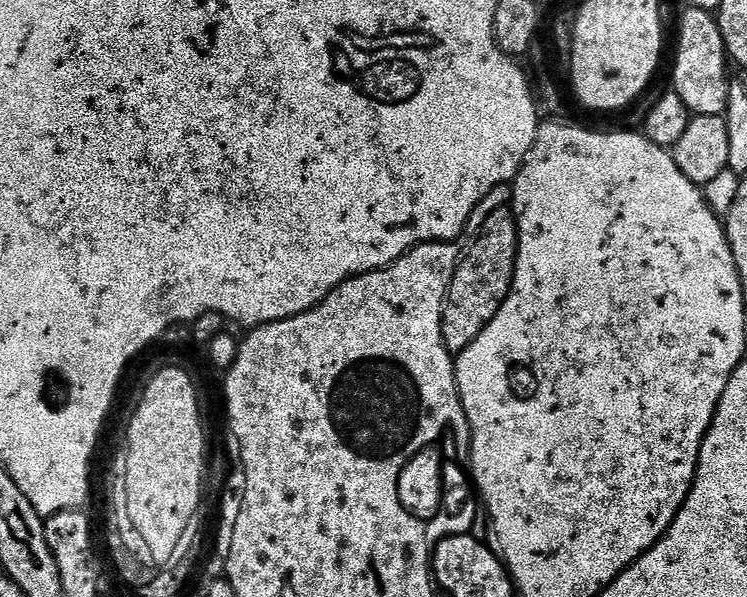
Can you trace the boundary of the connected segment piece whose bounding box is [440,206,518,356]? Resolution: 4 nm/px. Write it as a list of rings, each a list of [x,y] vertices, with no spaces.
[[[506,206],[494,210],[472,236],[472,242],[463,248],[456,261],[440,320],[443,345],[453,356],[463,352],[493,320],[512,289],[518,242],[515,213]]]

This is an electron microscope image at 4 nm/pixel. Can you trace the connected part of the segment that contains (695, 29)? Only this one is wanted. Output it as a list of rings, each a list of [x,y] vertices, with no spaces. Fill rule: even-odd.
[[[685,7],[683,11],[680,16],[680,29],[676,32],[676,61],[672,64],[671,87],[682,98],[682,102],[686,102],[688,111],[693,116],[723,116],[730,83],[729,77],[724,77],[724,71],[727,70],[729,61],[726,59],[724,39],[720,33],[717,17],[701,8]]]

